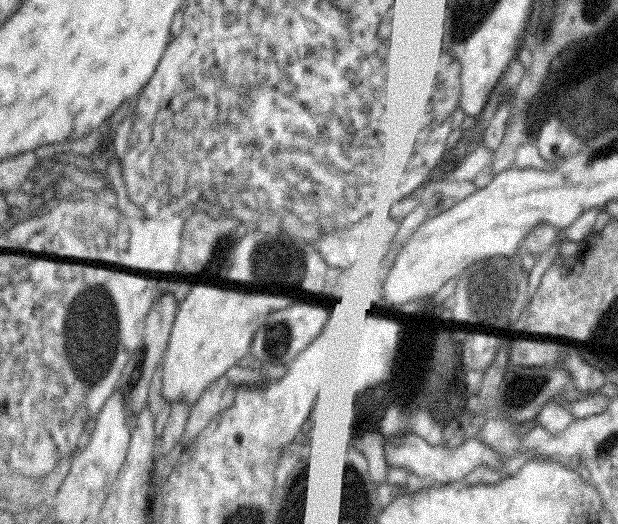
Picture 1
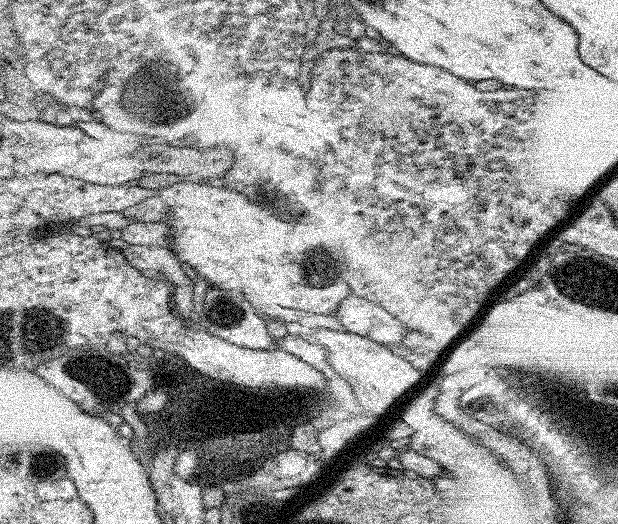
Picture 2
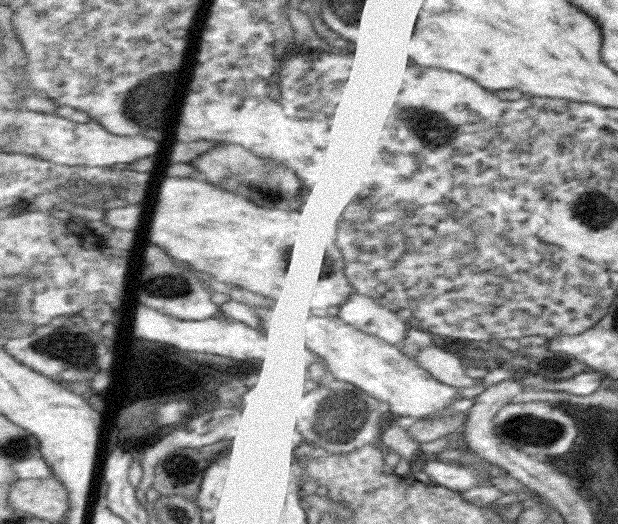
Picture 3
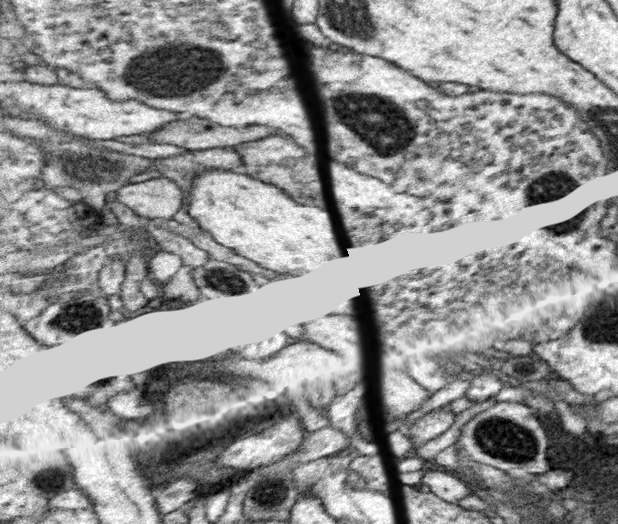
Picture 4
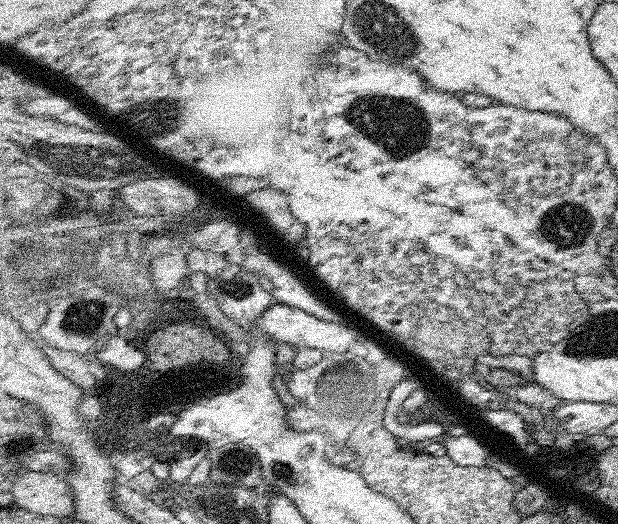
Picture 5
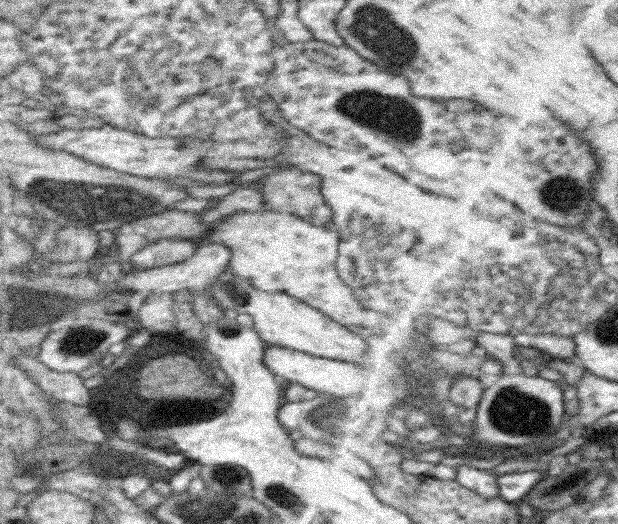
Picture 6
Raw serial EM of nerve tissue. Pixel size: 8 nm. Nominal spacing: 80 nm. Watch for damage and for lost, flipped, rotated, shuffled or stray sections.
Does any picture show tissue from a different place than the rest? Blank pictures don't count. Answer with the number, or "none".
none

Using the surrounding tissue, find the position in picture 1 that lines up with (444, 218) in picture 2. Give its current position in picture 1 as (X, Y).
(286, 120)

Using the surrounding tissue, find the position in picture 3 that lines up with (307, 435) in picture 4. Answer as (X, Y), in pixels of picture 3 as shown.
(214, 413)

